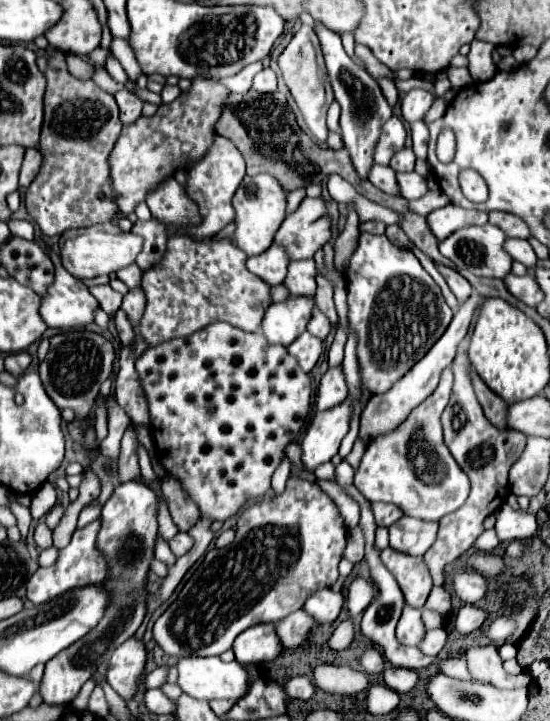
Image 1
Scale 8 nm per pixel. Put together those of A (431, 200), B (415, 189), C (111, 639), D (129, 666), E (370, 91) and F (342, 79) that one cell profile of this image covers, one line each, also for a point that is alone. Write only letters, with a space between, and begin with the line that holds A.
A
B
C
D
E F

